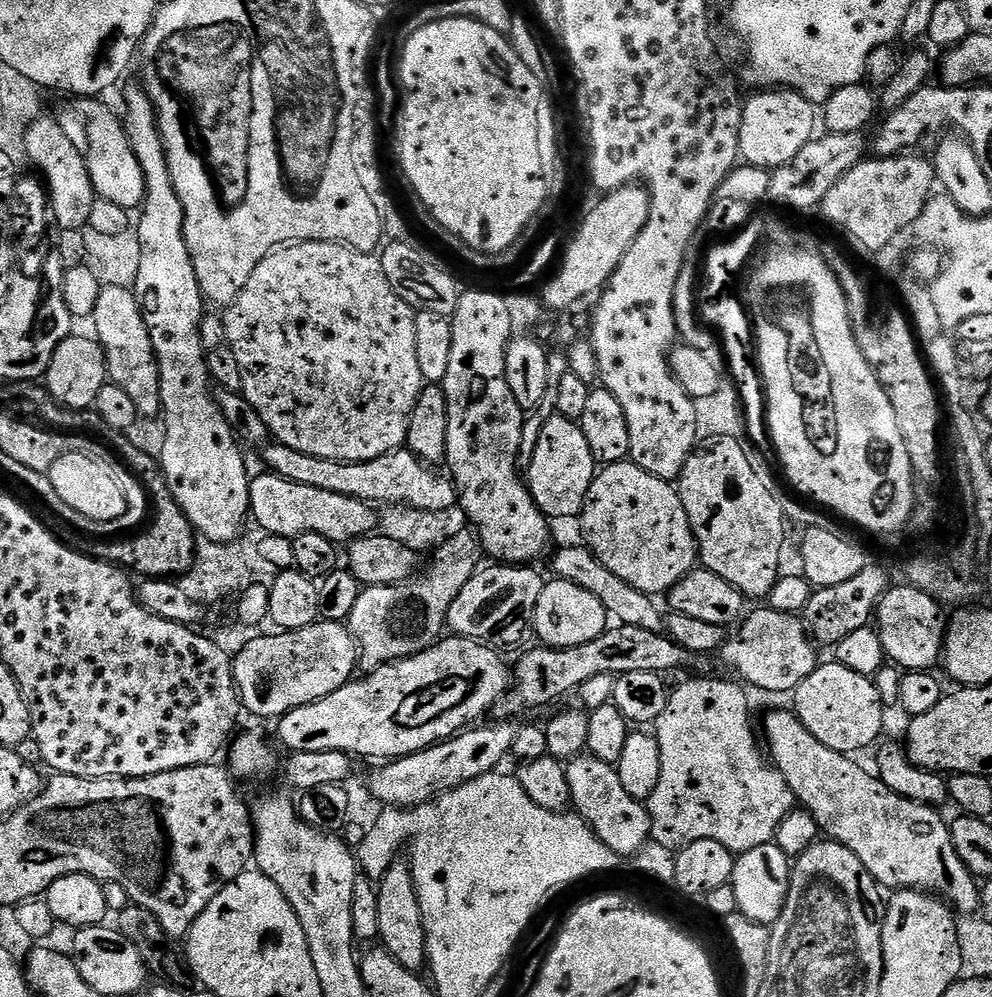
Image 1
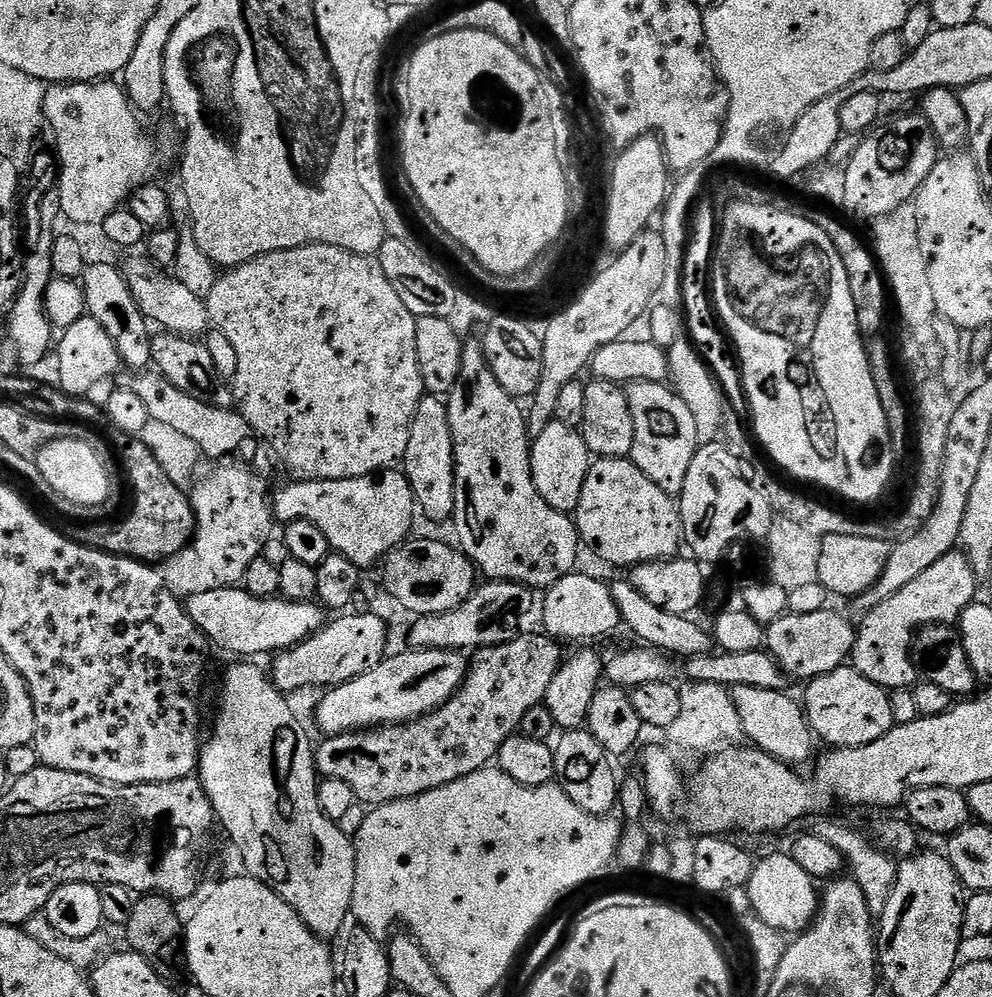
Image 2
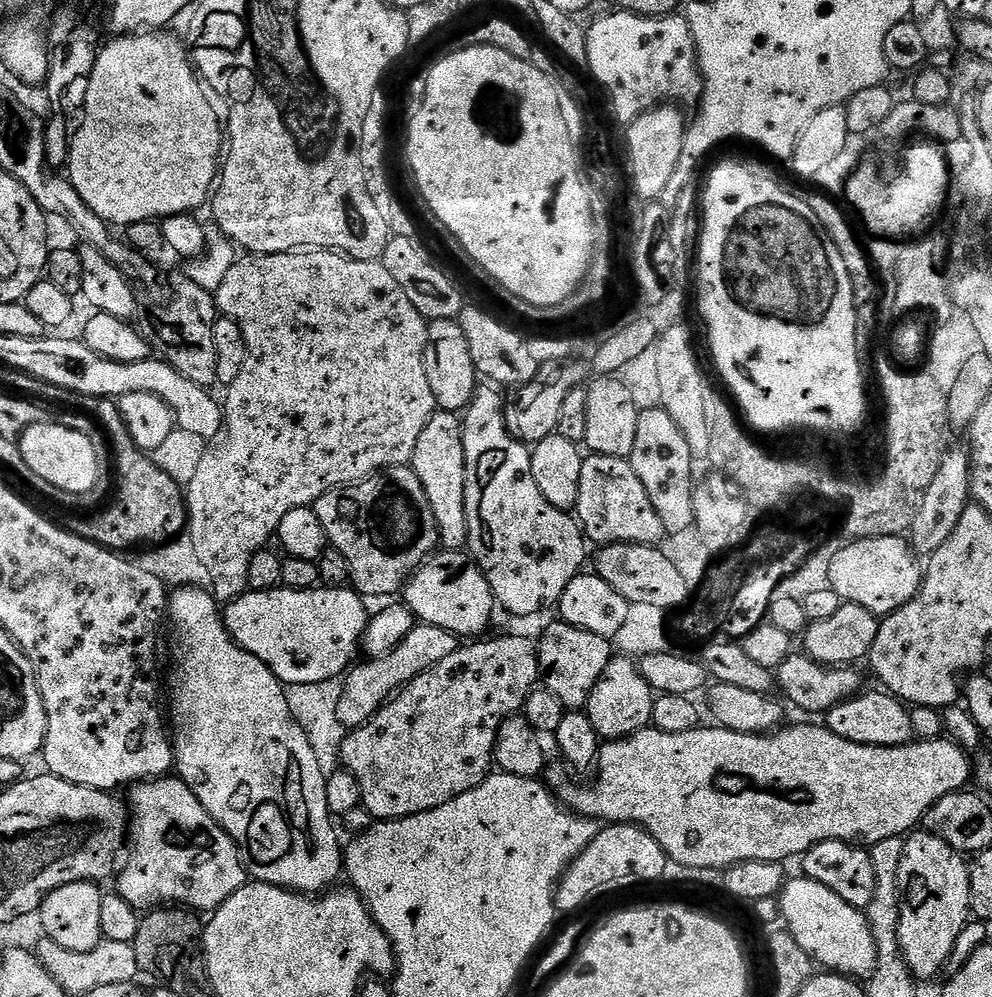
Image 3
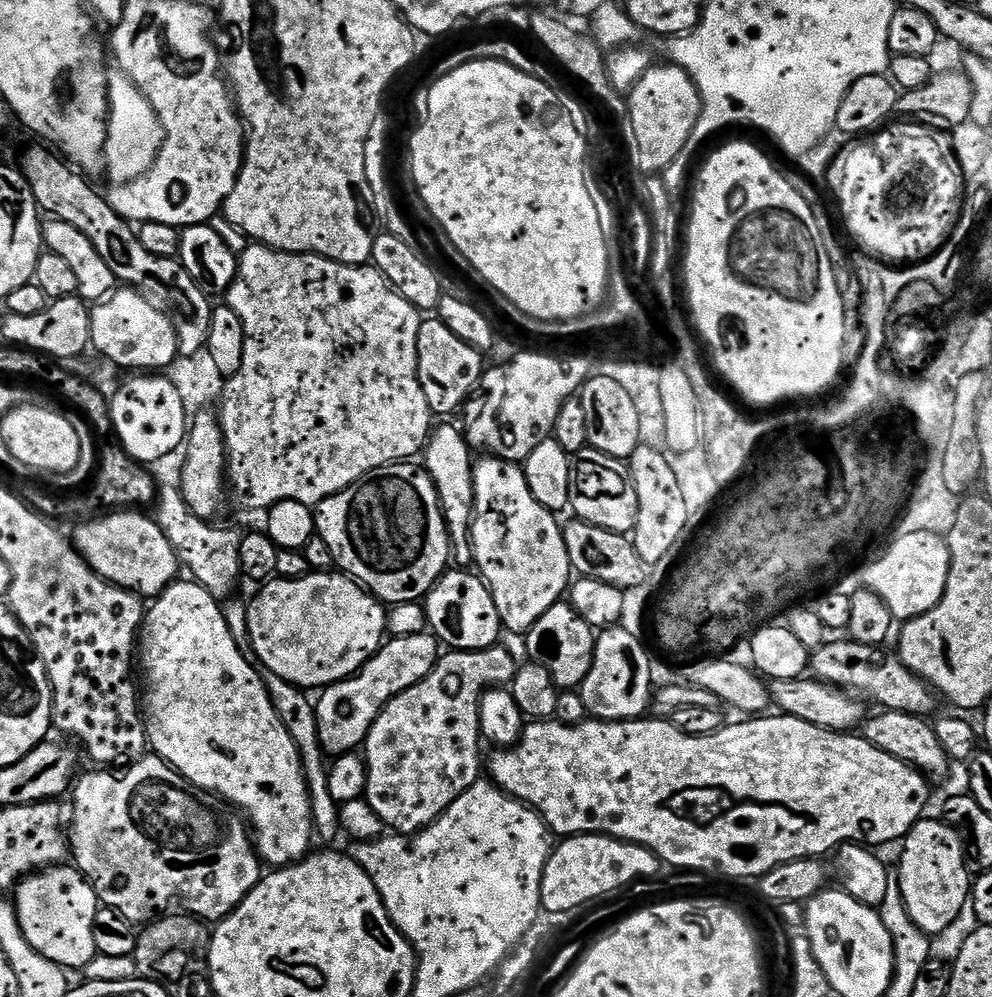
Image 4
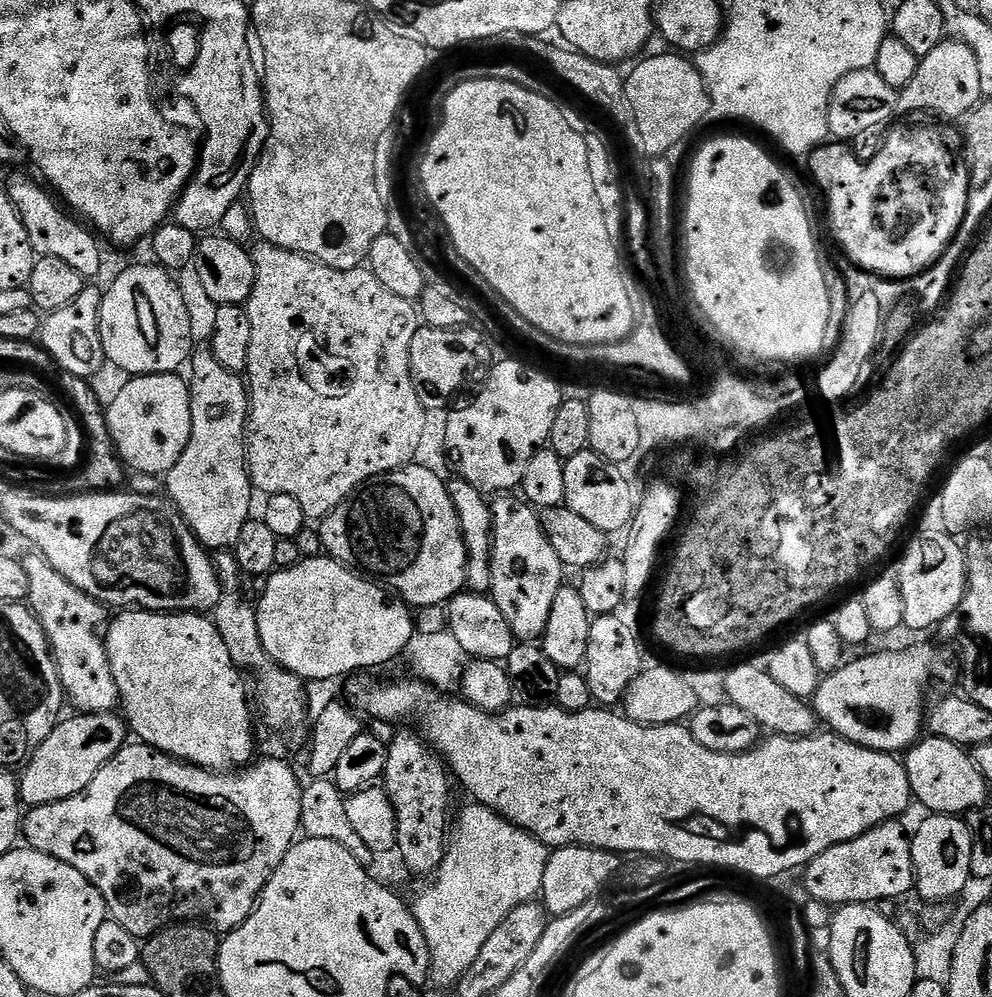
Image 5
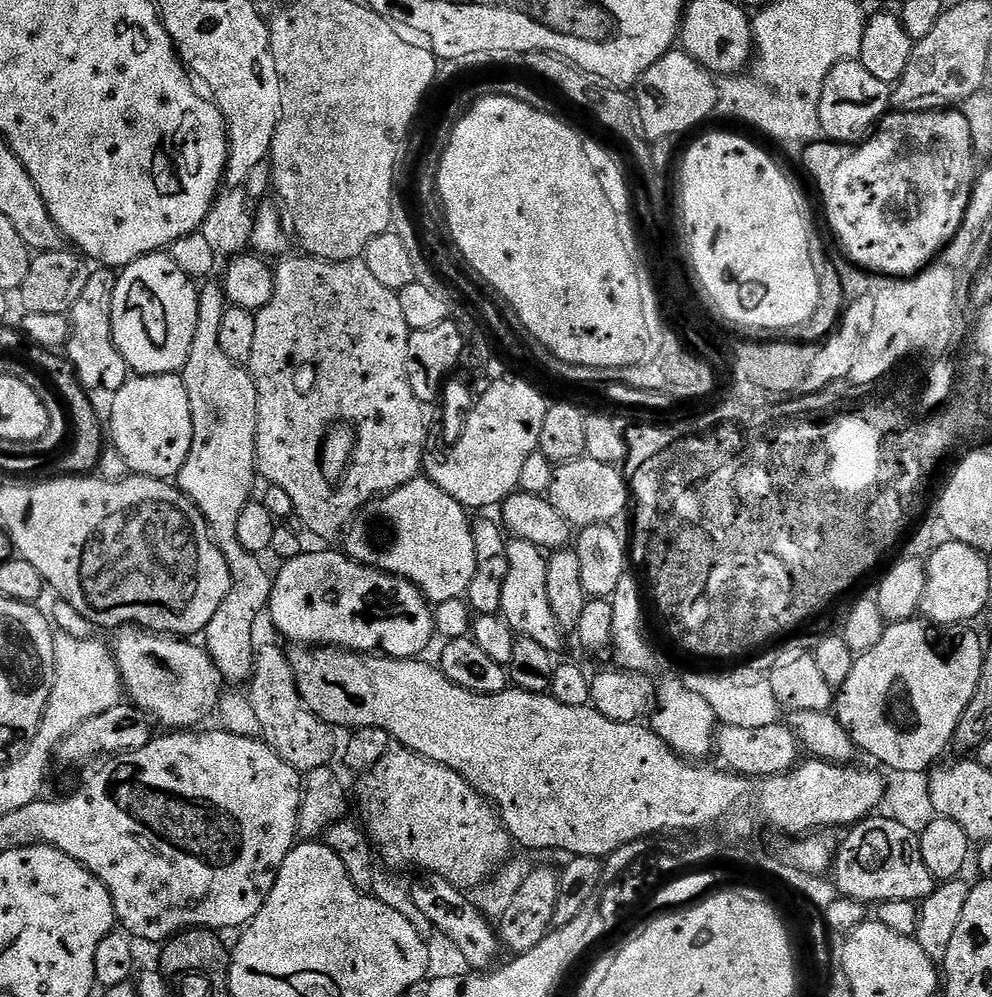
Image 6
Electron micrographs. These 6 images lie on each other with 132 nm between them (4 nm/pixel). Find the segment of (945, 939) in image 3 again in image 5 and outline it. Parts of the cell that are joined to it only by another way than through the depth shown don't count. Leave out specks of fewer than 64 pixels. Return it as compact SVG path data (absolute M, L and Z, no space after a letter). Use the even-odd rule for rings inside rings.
M943 814L925 815L925 820L911 833L912 857L916 871L915 891L928 902L947 902L951 896L959 897L972 880L973 831L967 819Z

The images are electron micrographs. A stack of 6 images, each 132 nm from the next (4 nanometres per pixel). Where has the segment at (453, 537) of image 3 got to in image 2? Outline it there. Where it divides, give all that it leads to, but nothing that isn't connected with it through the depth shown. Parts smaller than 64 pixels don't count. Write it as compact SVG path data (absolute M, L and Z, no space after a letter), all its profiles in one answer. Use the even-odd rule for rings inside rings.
M426 394L420 399L416 417L410 426L410 442L406 442L402 471L410 482L417 509L422 516L428 520L444 520L440 522L448 522L453 519L456 459L448 421L448 406L441 397Z

